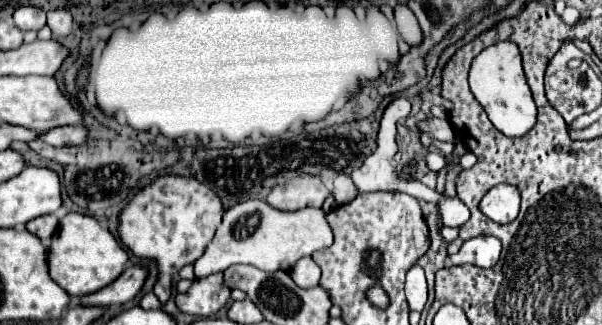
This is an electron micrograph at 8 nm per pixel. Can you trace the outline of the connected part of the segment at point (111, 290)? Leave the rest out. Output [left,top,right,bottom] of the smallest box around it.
[81,265,149,307]

